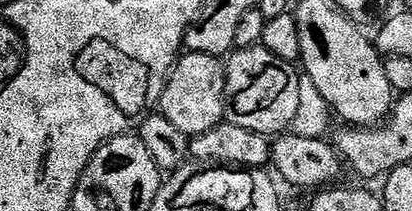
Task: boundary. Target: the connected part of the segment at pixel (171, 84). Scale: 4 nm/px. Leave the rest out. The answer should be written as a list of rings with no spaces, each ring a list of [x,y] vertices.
[[[186,52],[177,58],[161,96],[159,111],[188,137],[198,137],[225,121],[225,65],[222,58]]]

